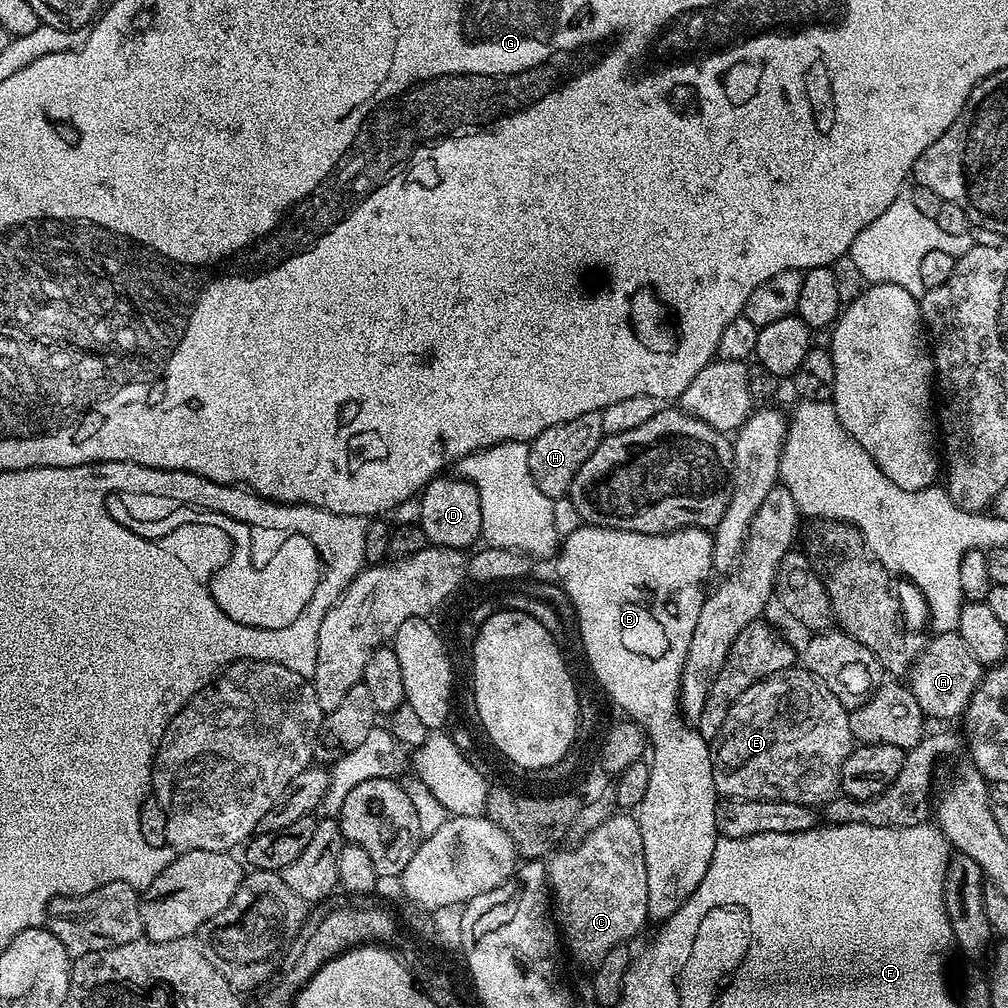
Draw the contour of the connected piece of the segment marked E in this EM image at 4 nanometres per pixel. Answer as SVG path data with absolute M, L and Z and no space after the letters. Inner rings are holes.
M793 666L778 674L770 674L765 680L754 682L750 690L746 690L732 705L726 714L726 722L722 722L722 730L717 734L712 748L712 773L714 786L721 797L738 799L784 800L786 802L823 806L837 795L840 788L840 771L846 758L852 753L854 739L850 730L849 709L814 674L810 674L803 666Z

